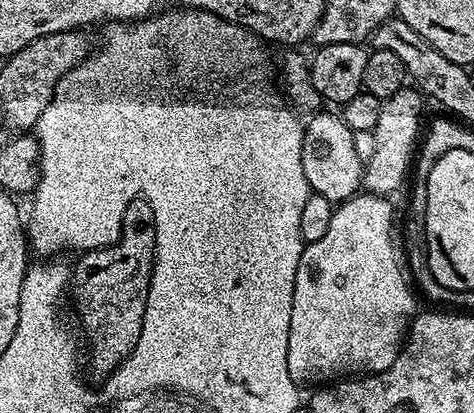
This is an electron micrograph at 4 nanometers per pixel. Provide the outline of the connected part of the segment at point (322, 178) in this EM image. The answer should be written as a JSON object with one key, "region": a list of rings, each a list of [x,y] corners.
{"region":[[[315,111],[305,121],[302,130],[300,162],[304,168],[304,178],[308,178],[308,186],[313,195],[323,196],[335,202],[351,200],[353,196],[359,195],[362,188],[364,164],[356,154],[354,131],[342,121],[341,115],[334,113],[333,116],[326,111]]]}

